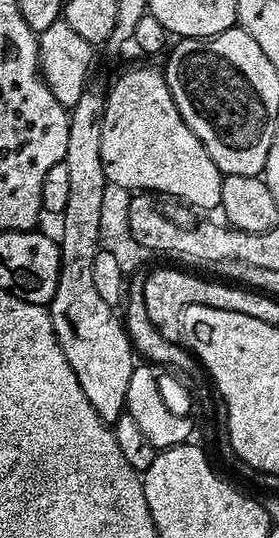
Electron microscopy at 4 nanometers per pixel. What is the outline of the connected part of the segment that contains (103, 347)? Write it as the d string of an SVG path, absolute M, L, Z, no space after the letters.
M93 86L86 87L84 94L79 98L79 102L72 105L69 113L67 154L63 162L67 166L67 178L71 185L71 194L67 197L67 206L63 213L65 225L61 228L61 236L59 235L61 273L59 274L55 294L47 307L59 346L63 350L71 370L75 370L75 378L79 378L79 386L83 390L83 394L87 394L87 400L91 402L91 406L95 406L95 414L99 414L99 418L103 418L106 424L112 426L125 412L127 386L131 383L131 374L135 367L135 353L133 344L129 341L128 334L125 333L122 317L118 313L116 316L113 313L116 312L114 305L103 302L101 295L95 291L95 286L99 282L95 254L102 247L101 211L105 208L105 188L107 189L107 181L103 174L103 158L99 158L99 142L103 142L105 98L106 93L104 91L100 92L99 89L93 88Z

